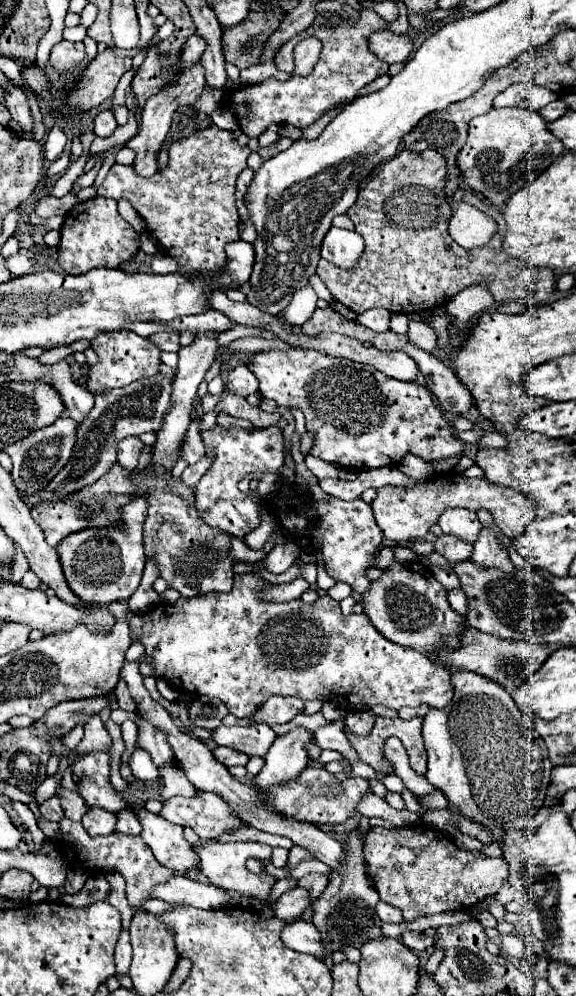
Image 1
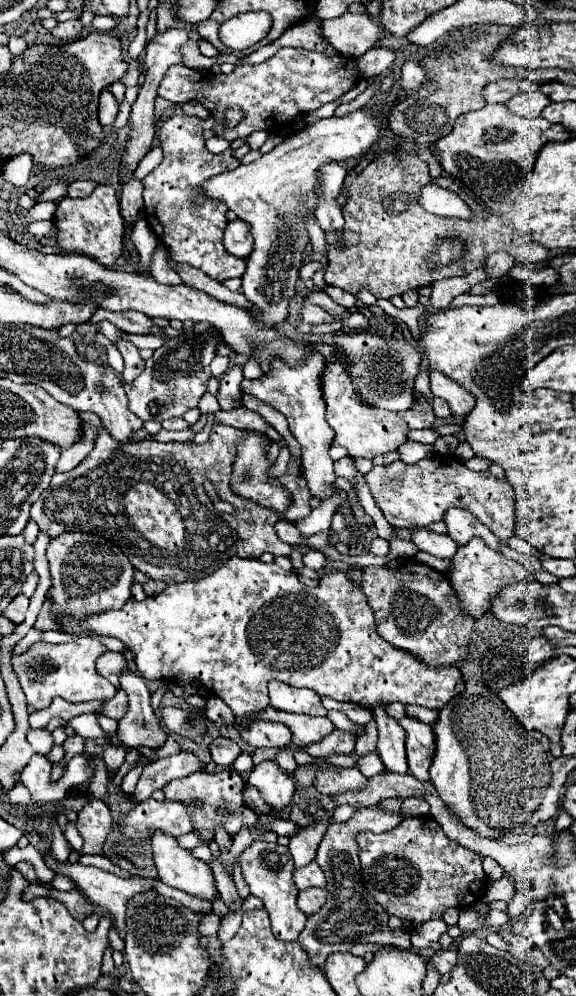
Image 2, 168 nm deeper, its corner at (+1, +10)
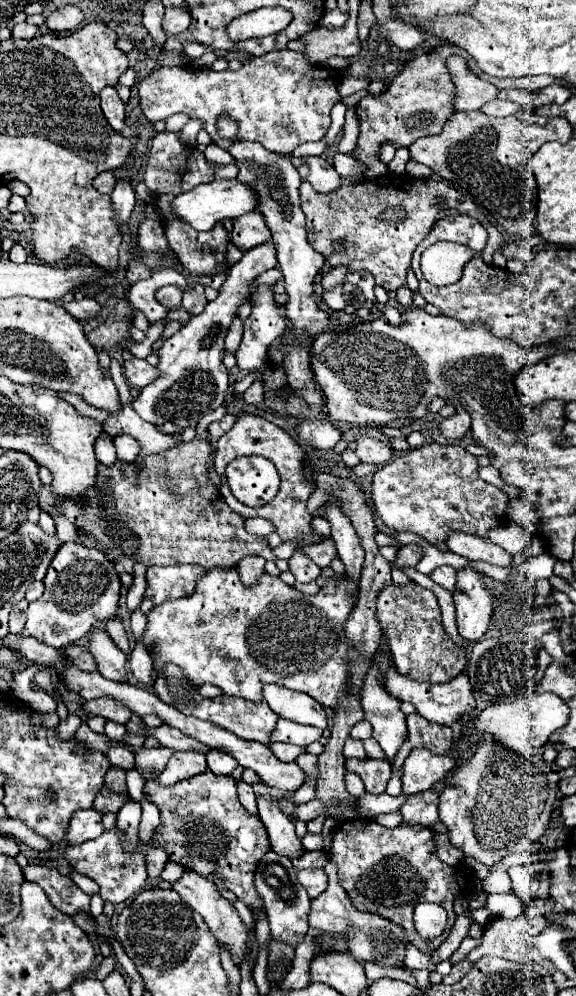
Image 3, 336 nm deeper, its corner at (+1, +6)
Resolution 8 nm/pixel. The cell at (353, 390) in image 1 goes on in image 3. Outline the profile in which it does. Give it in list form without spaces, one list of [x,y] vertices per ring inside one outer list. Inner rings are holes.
[[[360,438],[356,440],[358,442],[358,448],[356,448],[356,456],[362,460],[362,462],[368,462],[368,464],[388,464],[394,456],[394,450],[380,442],[380,440],[374,440],[374,438]]]

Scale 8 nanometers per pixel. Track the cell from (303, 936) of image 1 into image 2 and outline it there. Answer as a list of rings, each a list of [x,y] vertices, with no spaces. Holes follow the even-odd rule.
[[[252,842],[240,856],[240,870],[242,876],[250,888],[250,894],[260,898],[266,906],[266,912],[270,914],[270,922],[272,922],[272,930],[274,936],[278,940],[298,940],[304,922],[306,922],[306,914],[302,914],[296,908],[296,886],[292,882],[292,872],[294,872],[294,862],[292,856],[288,852],[286,846],[280,844],[268,844],[268,842]]]

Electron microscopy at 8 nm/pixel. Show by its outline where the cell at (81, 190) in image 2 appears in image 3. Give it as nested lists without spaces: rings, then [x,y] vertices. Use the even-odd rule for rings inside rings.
[[[102,172],[100,176],[96,176],[96,180],[94,180],[94,188],[98,190],[98,192],[102,192],[102,194],[110,194],[112,190],[114,190],[114,186],[116,186],[116,176],[112,174],[112,172]]]

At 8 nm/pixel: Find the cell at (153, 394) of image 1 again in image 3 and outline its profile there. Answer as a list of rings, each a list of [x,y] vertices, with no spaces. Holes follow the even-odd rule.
[[[272,240],[244,252],[242,260],[228,270],[220,296],[214,302],[208,302],[202,314],[192,316],[172,338],[164,342],[164,346],[158,350],[158,368],[162,376],[146,388],[142,388],[138,400],[134,402],[134,410],[140,414],[142,420],[156,426],[162,426],[164,422],[174,422],[178,428],[186,428],[196,426],[204,414],[224,404],[228,396],[228,370],[222,364],[224,336],[230,328],[232,318],[238,312],[238,306],[246,302],[248,286],[258,274],[274,266],[276,244]]]

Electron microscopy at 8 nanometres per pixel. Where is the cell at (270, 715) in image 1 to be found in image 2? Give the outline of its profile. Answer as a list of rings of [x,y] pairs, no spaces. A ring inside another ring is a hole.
[[[270,680],[270,706],[280,708],[282,712],[300,712],[308,716],[326,716],[326,708],[320,702],[320,696],[308,688],[296,688],[284,682]]]

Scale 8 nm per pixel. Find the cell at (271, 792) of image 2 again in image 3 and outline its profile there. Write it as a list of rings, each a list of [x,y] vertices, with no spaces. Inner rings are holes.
[[[258,798],[258,818],[268,830],[272,850],[278,852],[278,856],[300,858],[304,854],[304,846],[296,836],[294,822],[292,818],[284,816],[274,802],[274,798]]]

